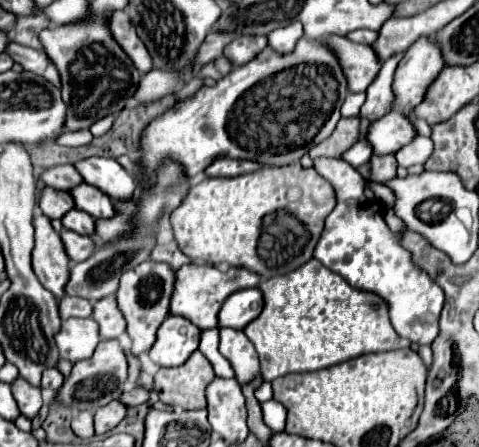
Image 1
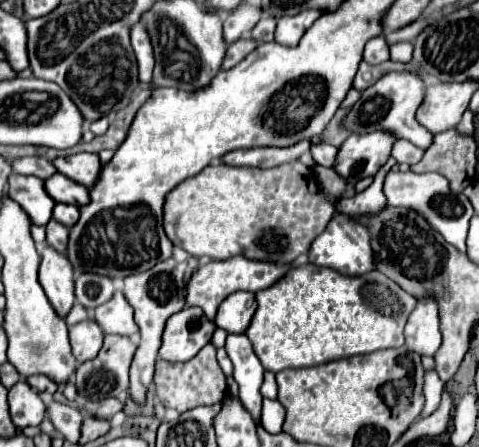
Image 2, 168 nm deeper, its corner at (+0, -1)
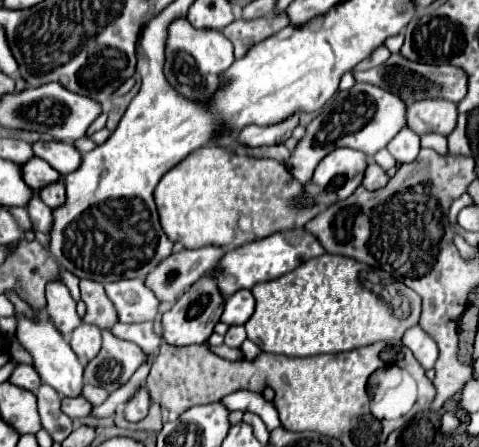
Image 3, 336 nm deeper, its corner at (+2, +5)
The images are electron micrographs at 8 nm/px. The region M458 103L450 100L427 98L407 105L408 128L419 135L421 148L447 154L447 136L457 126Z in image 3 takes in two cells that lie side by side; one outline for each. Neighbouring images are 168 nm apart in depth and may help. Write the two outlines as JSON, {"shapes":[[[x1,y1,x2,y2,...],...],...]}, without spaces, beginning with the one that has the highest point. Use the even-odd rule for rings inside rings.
{"shapes":[[[427,98,407,105,408,128,418,135,429,132,449,136,457,126,458,103]],[[429,132,419,135,419,138,421,140,421,148,436,150,436,152,441,155,447,154,449,151,447,137,444,137,441,134]]]}

